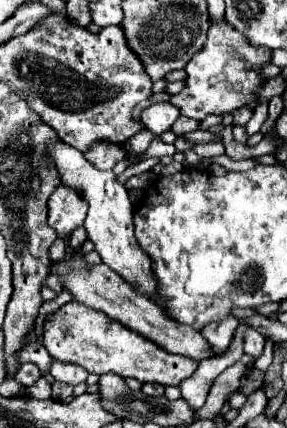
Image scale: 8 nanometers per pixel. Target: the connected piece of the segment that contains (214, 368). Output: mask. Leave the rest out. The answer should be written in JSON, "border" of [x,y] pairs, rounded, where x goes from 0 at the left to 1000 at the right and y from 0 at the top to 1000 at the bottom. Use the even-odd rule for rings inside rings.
{"border":[[[836,750],[815,792],[801,801],[801,815],[760,834],[725,834],[725,843],[690,843],[690,862],[676,867],[669,881],[641,886],[620,904],[634,914],[634,928],[662,942],[662,951],[683,946],[683,956],[697,956],[732,918],[732,904],[746,895],[746,886],[801,853],[815,853],[843,829],[850,829],[850,778],[871,769],[871,759],[857,750]]]}

